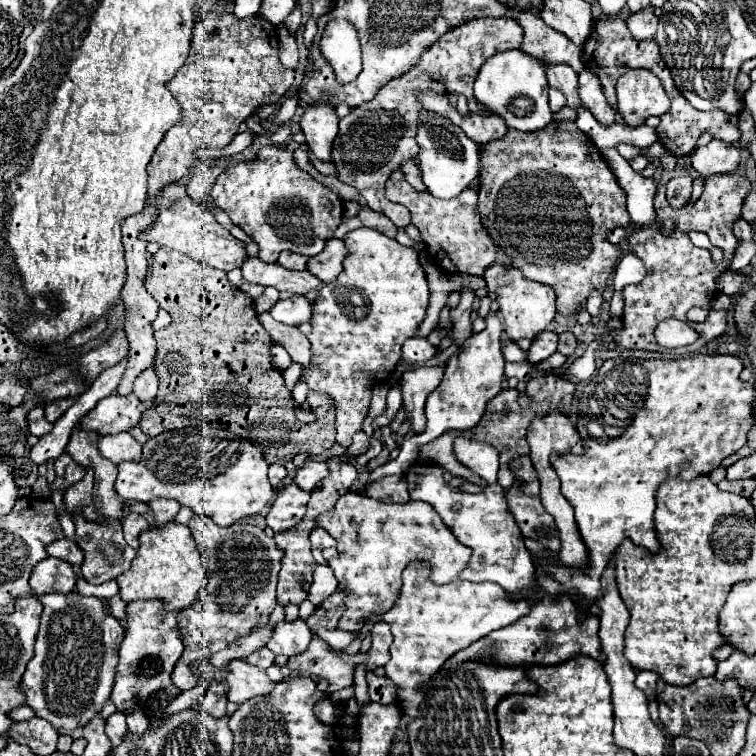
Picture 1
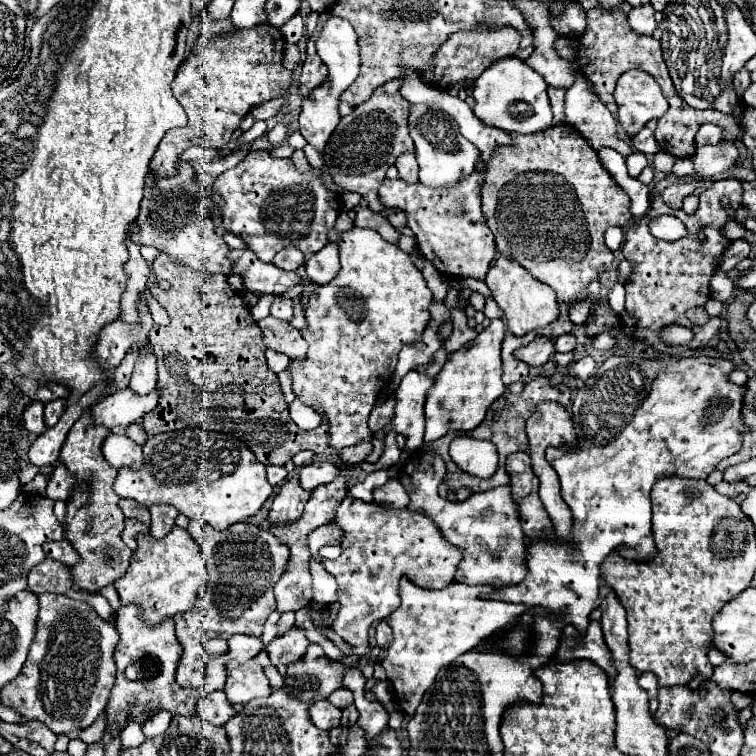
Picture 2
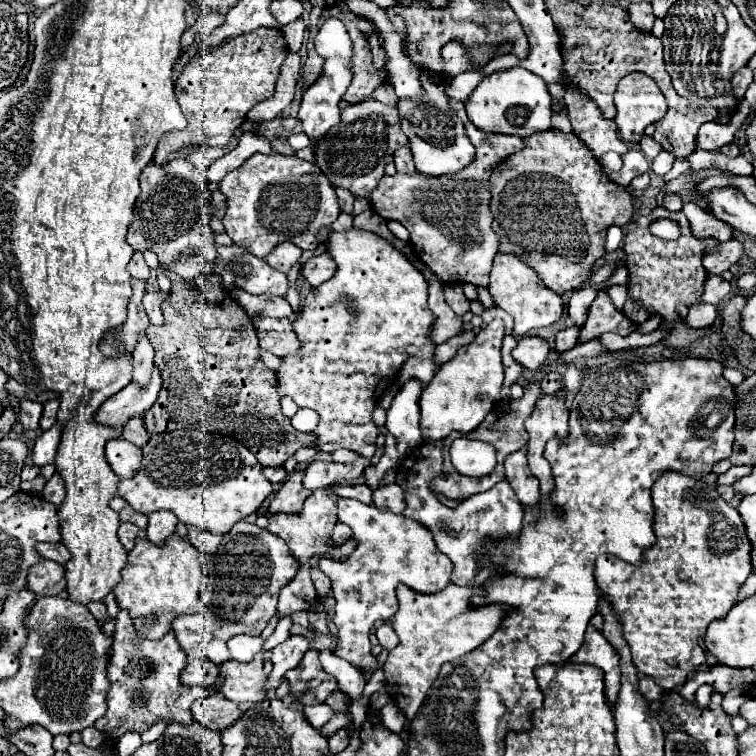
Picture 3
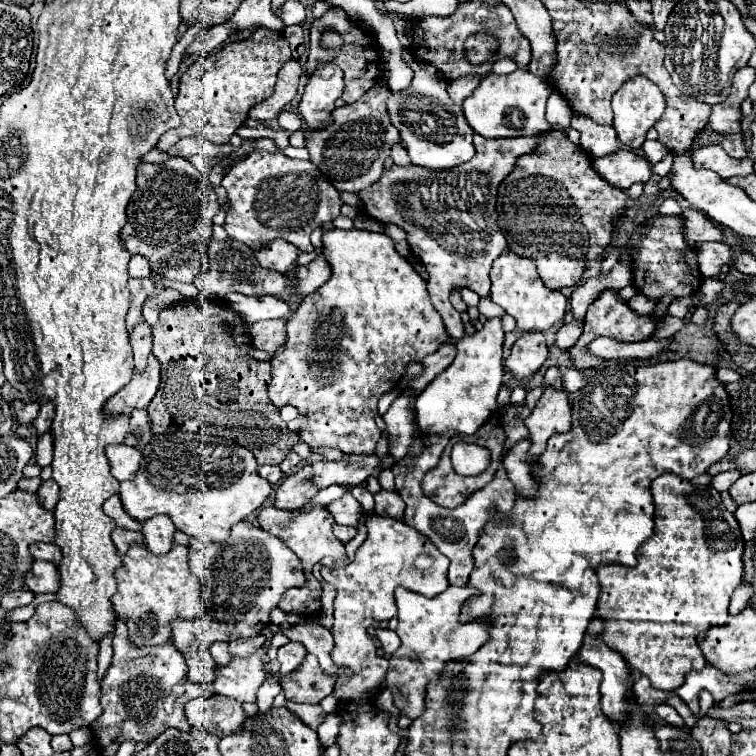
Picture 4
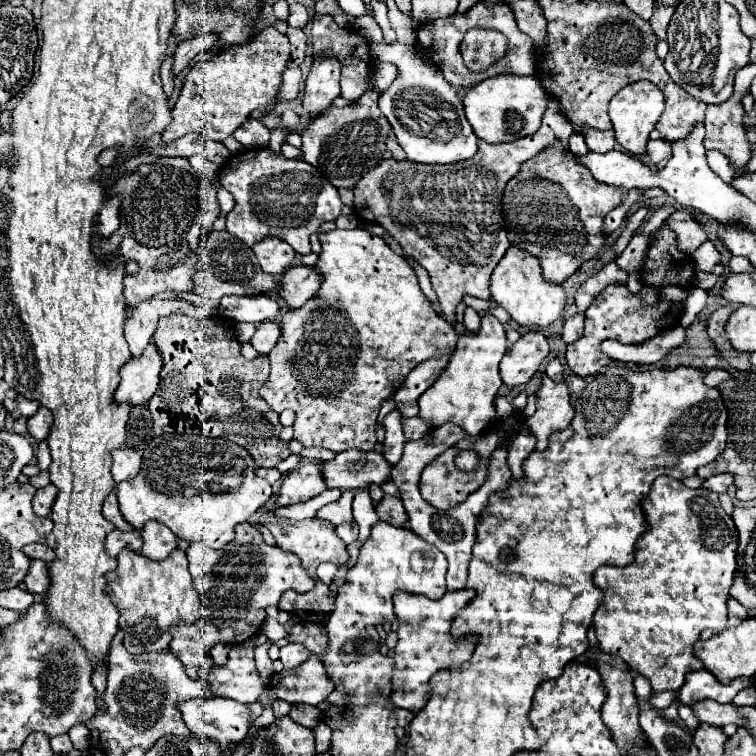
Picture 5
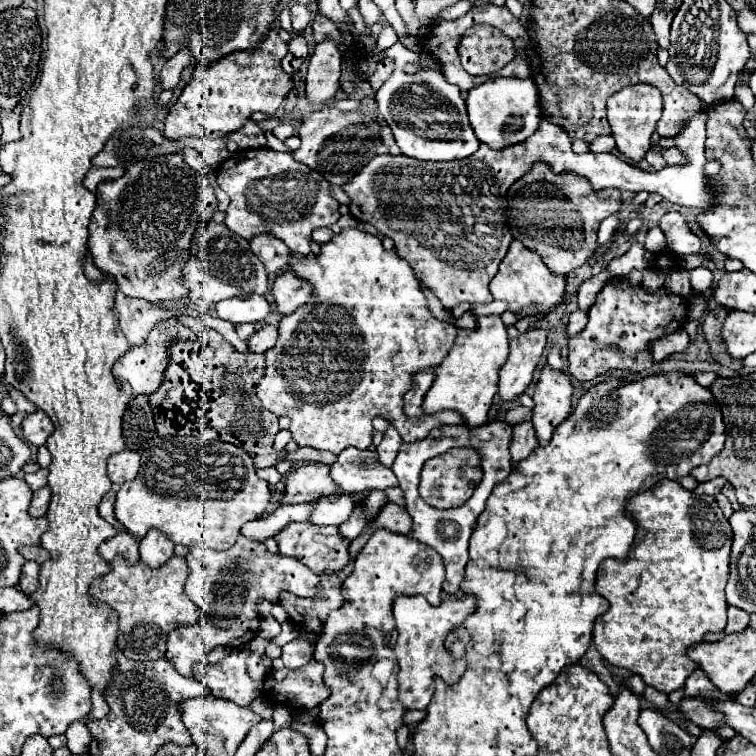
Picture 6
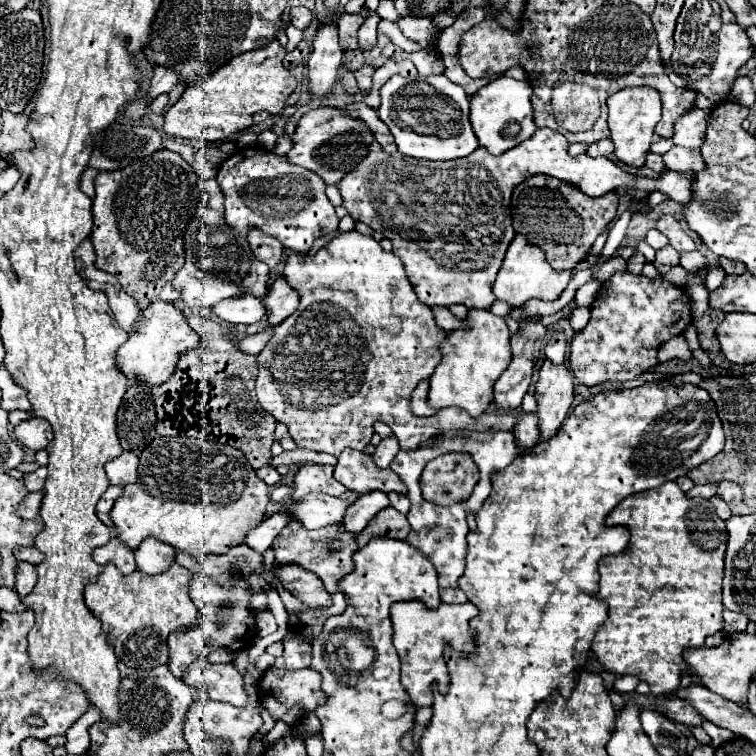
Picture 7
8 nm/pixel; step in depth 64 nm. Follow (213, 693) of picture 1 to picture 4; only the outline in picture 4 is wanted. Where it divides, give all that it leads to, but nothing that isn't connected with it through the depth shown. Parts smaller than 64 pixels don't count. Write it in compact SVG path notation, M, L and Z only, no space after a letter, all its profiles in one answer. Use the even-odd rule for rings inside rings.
M226 696L194 698L184 706L186 720L192 728L214 734L218 738L240 732L246 720L246 712L240 702L228 700Z

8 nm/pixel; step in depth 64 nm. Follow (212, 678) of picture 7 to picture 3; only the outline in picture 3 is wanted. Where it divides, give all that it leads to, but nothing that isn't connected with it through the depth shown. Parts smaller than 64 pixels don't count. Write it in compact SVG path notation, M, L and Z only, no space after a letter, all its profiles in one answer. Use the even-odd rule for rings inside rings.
M224 662L220 666L220 674L224 682L218 686L218 692L222 692L228 700L242 704L242 702L262 702L264 700L264 682L266 674L262 670L260 662Z

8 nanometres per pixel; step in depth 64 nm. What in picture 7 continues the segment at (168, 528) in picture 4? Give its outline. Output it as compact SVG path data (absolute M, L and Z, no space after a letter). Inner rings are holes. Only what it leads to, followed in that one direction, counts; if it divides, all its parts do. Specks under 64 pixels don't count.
M148 538L136 550L136 570L148 576L166 572L176 560L176 552L170 544L164 544L156 538Z

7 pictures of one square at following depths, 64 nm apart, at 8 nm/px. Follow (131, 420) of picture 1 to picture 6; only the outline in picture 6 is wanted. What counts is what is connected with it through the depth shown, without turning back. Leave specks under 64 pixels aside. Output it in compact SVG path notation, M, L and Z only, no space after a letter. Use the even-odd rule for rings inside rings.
M164 318L160 320L160 324L156 324L156 328L152 328L152 332L148 332L148 338L144 340L144 344L140 346L132 346L124 356L120 356L120 360L116 360L112 372L118 376L118 378L124 378L132 388L134 388L134 394L146 394L150 396L152 392L156 392L156 388L162 384L164 380L164 370L170 362L170 346L172 342L176 340L196 340L196 334L186 328L184 324L180 324L178 318Z

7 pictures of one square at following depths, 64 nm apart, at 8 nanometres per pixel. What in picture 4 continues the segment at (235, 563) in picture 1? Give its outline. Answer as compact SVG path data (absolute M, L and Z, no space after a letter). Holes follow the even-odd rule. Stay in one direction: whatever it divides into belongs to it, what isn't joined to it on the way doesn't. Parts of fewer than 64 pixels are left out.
M238 522L238 524L234 524L232 526L232 534L230 534L230 538L228 538L228 542L224 542L224 544L208 544L208 542L202 542L202 540L196 540L196 538L192 538L190 540L190 566L192 566L192 572L200 578L200 584L202 584L202 600L204 600L204 614L200 616L200 618L196 618L196 620L192 620L192 622L172 622L170 626L172 626L172 640L174 640L174 646L180 650L180 654L184 656L184 660L186 660L186 664L188 664L188 680L192 680L192 682L196 682L196 684L206 684L208 680L206 680L206 676L210 676L210 680L212 680L212 676L216 674L214 672L214 668L212 668L212 656L210 656L210 646L216 642L216 640L224 640L224 642L232 642L232 640L236 640L236 638L250 638L250 636L256 636L256 634L260 634L262 630L264 630L264 626L270 622L270 610L280 602L280 596L288 590L288 588L294 588L294 586L300 586L300 584L304 584L304 580L306 580L306 576L304 576L304 570L302 570L302 562L290 552L290 548L288 546L284 546L276 536L272 536L272 534L268 534L266 530L260 530L260 528L256 528L254 524L250 524L250 522Z

